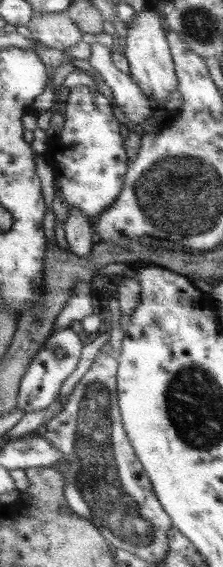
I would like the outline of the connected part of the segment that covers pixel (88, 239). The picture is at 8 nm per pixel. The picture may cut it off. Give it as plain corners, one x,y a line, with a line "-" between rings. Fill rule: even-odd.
68,206
68,218
65,222
65,237
69,249
77,256
90,256
96,243
86,214
78,206

